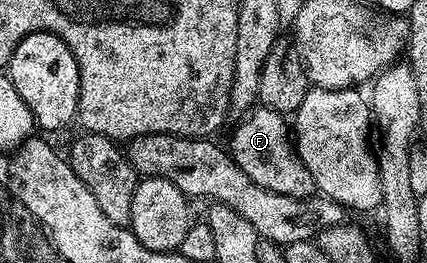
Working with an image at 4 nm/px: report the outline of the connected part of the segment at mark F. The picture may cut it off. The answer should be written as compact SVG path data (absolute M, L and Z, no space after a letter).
M258 105L242 118L245 119L233 130L233 139L227 142L235 164L239 164L239 168L243 168L243 172L247 172L247 176L251 176L251 180L255 180L261 188L296 198L310 197L315 190L311 172L307 172L303 160L297 155L295 138L286 115Z

